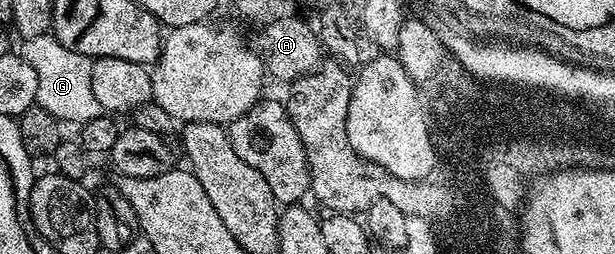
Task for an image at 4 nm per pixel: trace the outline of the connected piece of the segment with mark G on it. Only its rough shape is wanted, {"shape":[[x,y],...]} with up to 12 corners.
{"shape":[[49,33],[21,43],[36,102],[61,123],[103,115],[93,59]]}

